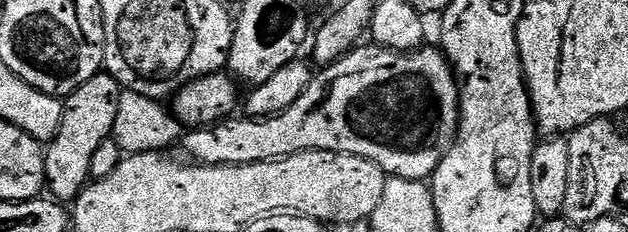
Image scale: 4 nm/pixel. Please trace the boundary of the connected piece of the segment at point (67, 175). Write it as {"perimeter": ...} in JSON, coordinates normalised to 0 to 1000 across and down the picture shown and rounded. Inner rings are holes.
{"perimeter":[[[170,306],[153,315],[132,375],[102,422],[104,491],[91,586],[76,612],[72,647],[72,776],[75,815],[92,871],[121,871],[143,793],[148,746],[146,685],[161,621],[175,603],[183,547],[183,496],[189,496],[193,362]]]}

